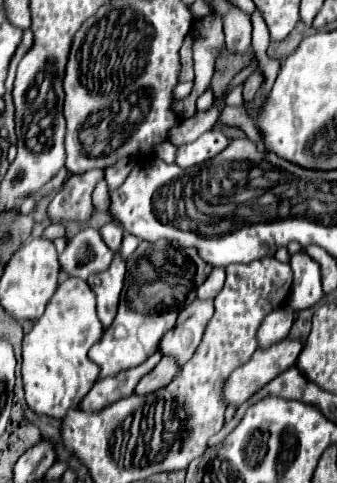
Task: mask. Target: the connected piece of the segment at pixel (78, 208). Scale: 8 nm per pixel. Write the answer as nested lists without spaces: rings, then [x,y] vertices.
[[[92,169],[86,173],[70,175],[68,181],[62,185],[62,189],[54,195],[54,199],[48,205],[50,221],[88,223],[94,213],[92,191],[100,179],[104,179],[102,169]]]

